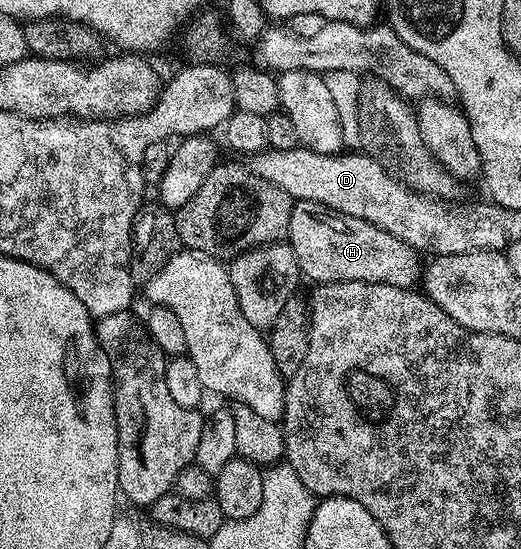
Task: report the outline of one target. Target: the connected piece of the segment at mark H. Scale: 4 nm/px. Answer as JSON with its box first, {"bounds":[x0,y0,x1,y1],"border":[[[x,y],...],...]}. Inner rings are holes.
{"bounds":[287,200,421,288],"border":[[[298,200],[293,203],[287,243],[292,245],[294,258],[301,273],[312,282],[329,284],[339,280],[361,280],[412,288],[421,279],[421,253],[402,238],[388,234],[362,218],[350,218],[341,212],[330,212],[318,202]]]}

